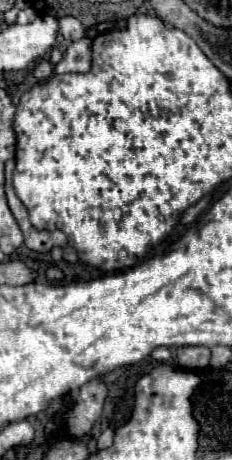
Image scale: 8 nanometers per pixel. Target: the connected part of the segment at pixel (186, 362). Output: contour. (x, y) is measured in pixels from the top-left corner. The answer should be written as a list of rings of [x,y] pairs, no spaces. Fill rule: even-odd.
[[[179,347],[177,361],[183,369],[205,369],[209,365],[211,351],[207,347]]]

